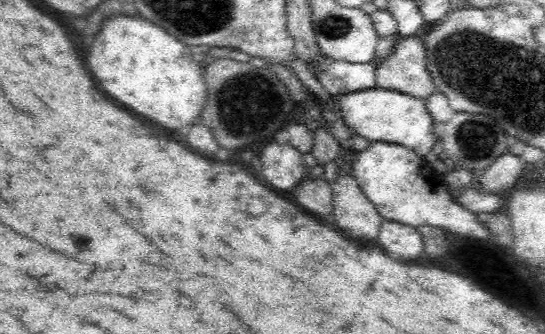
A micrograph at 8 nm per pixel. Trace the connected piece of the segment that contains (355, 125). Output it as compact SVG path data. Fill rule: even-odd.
M365 89L342 94L336 99L337 110L346 126L356 131L367 141L386 141L412 149L421 159L427 159L435 141L439 139L438 129L427 110L426 100L407 95L396 89Z

